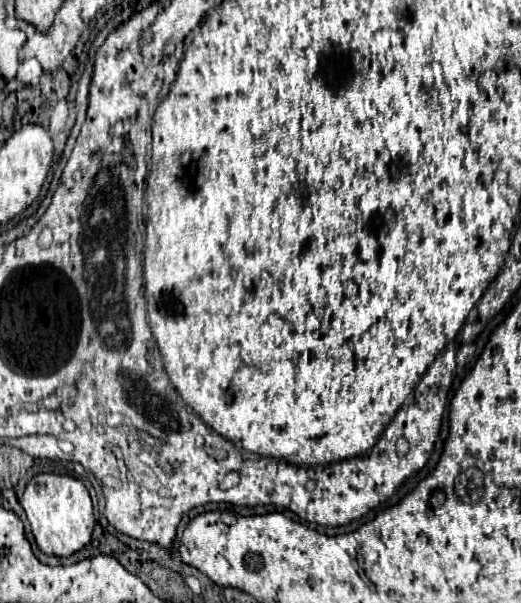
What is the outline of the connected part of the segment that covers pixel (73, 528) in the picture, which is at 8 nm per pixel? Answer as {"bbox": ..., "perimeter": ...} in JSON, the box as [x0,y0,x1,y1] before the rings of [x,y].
{"bbox":[22,474,96,556],"perimeter":[[[36,474],[24,490],[22,508],[26,510],[36,544],[44,554],[70,556],[90,542],[96,520],[90,494],[80,480],[60,474]]]}

